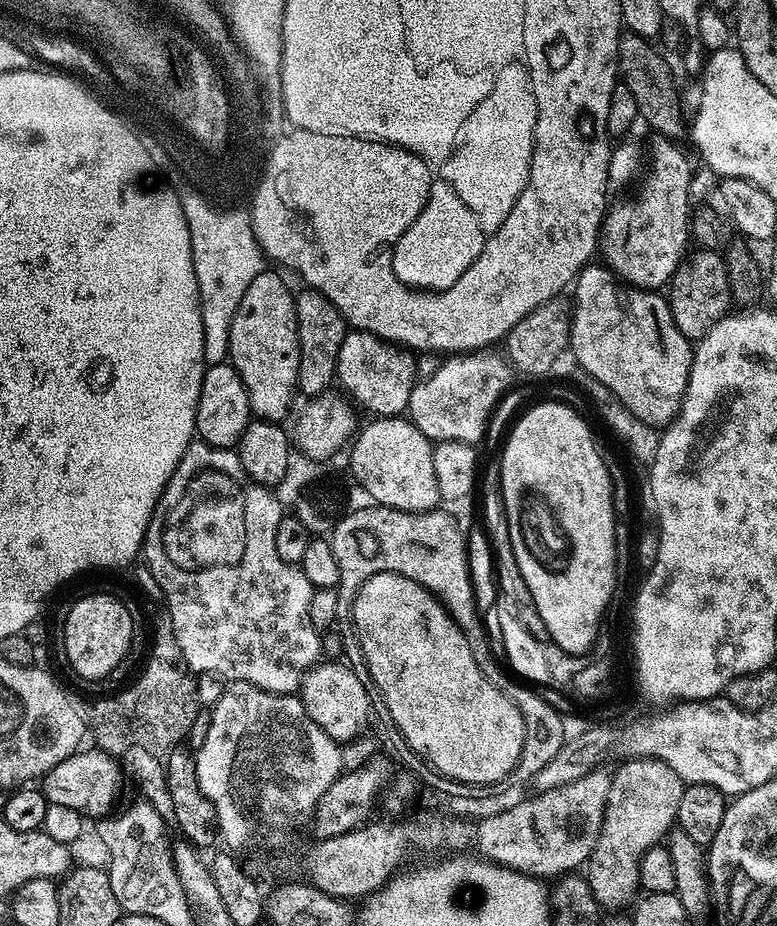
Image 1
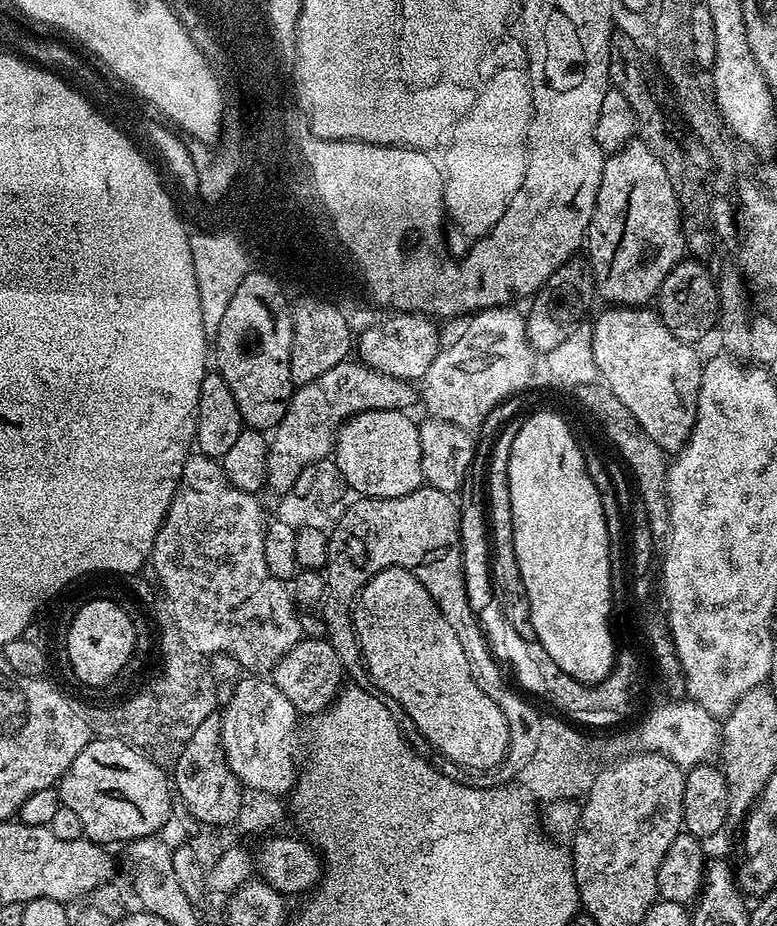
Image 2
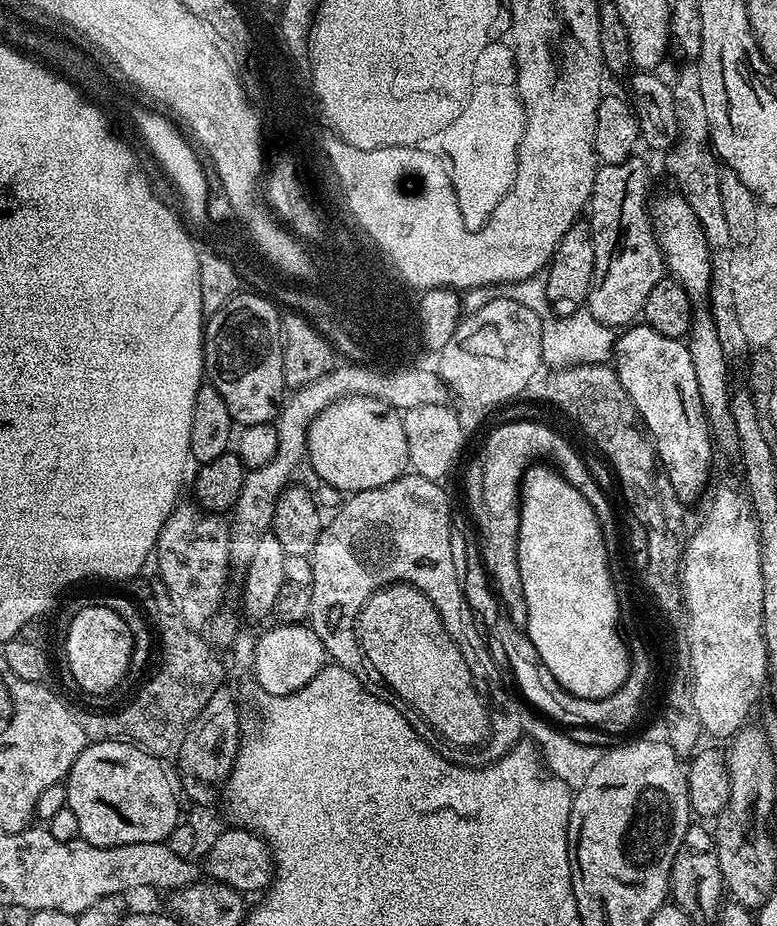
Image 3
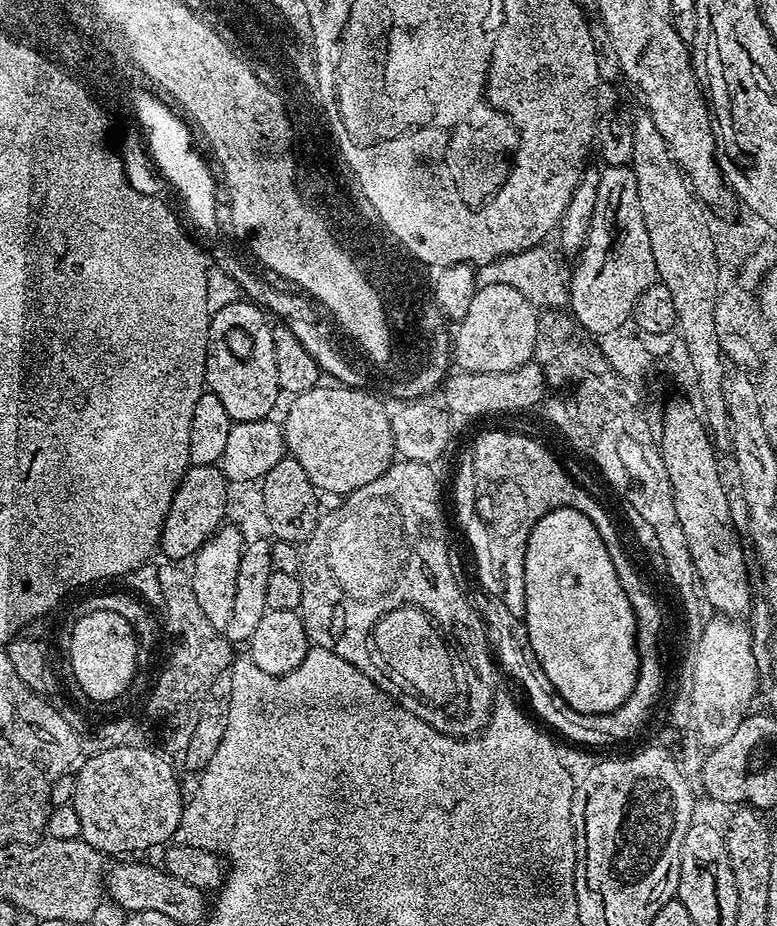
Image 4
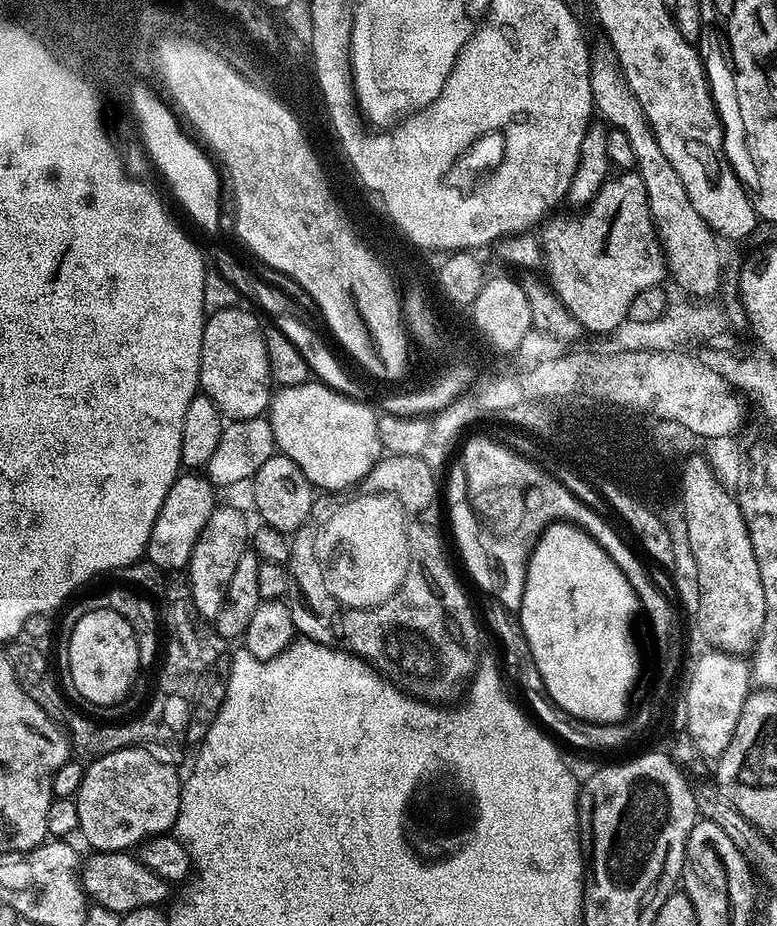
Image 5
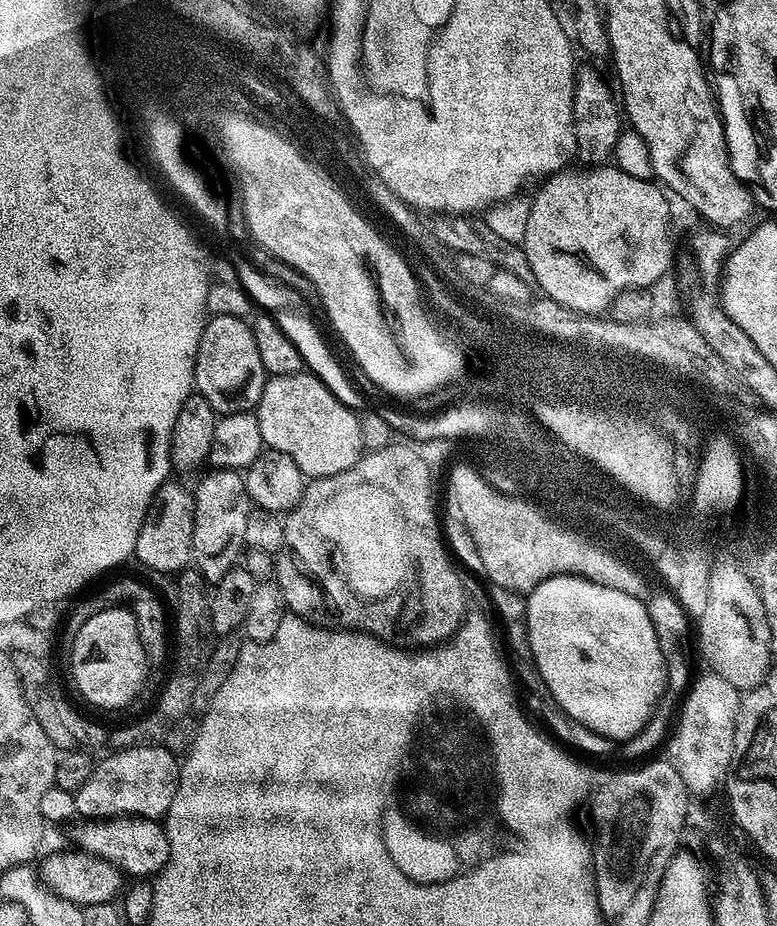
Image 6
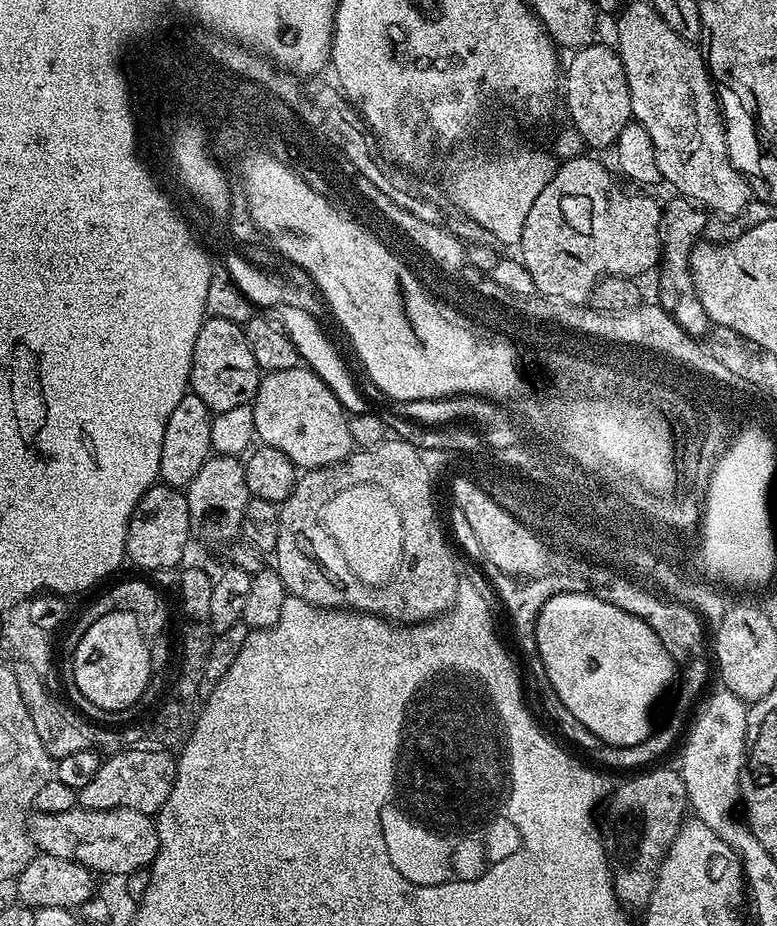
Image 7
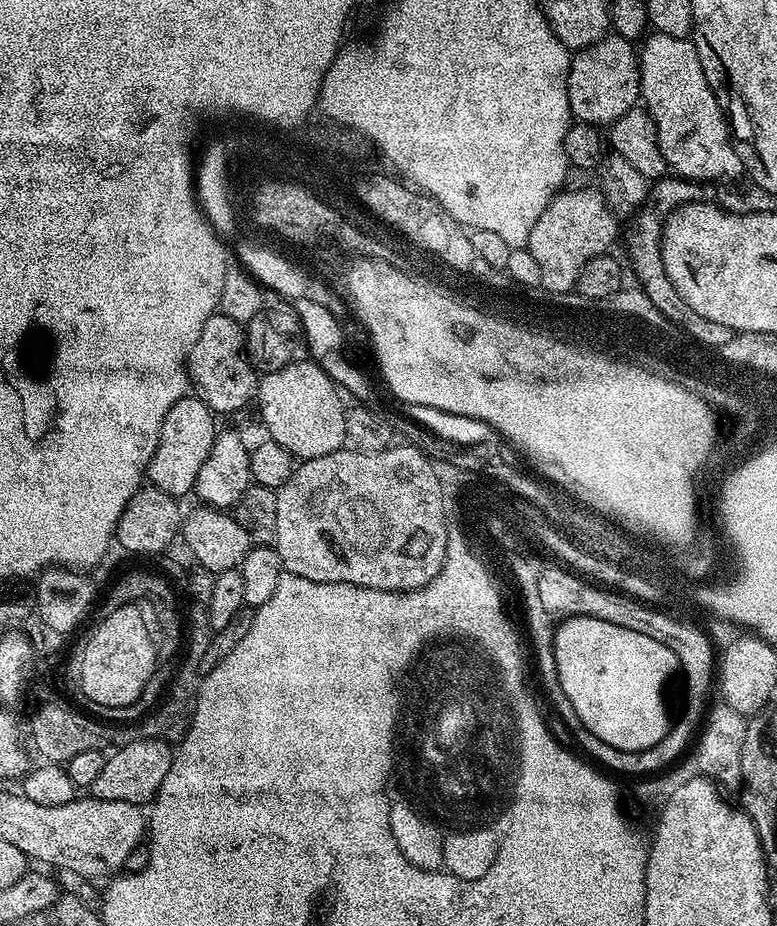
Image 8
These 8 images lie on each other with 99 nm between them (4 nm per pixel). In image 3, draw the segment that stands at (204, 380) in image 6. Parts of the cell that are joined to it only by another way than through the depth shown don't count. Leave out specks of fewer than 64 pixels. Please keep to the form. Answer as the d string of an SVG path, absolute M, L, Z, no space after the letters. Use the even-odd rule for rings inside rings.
M241 290L222 306L222 310L211 313L204 325L204 374L207 383L213 384L230 410L232 423L236 426L272 424L280 414L286 399L282 378L282 342L280 341L281 309L267 296Z

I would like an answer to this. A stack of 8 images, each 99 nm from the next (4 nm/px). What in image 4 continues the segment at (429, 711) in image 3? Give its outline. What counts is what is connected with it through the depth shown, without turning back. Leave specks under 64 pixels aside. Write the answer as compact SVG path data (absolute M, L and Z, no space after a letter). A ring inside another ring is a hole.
M405 606L387 612L372 630L374 652L388 663L388 668L400 680L405 680L414 691L428 700L444 700L456 688L452 673L453 653L439 628L421 610Z

